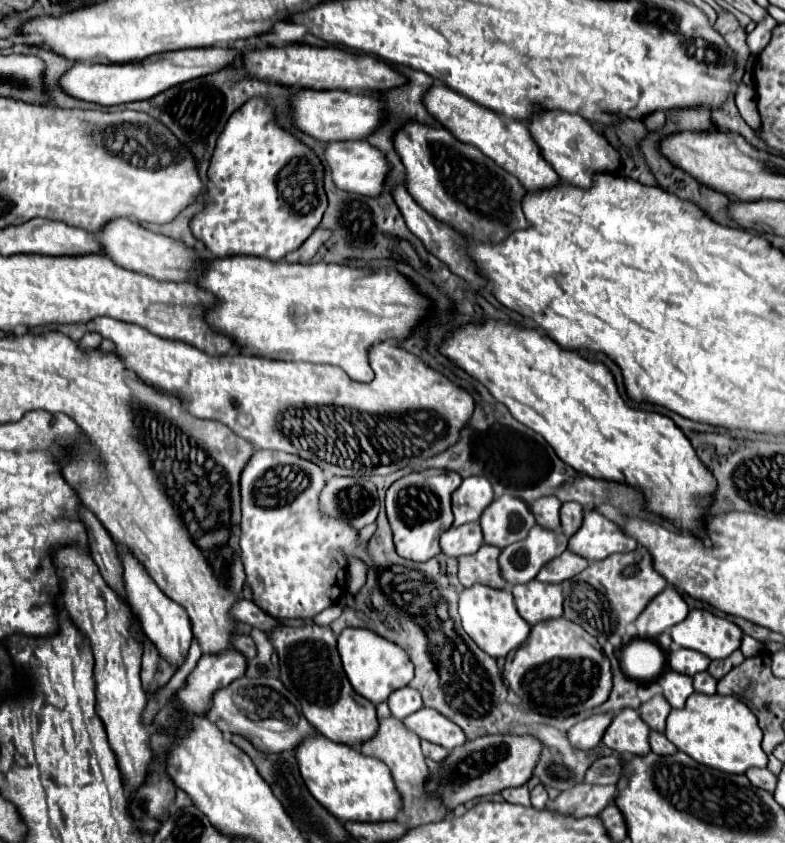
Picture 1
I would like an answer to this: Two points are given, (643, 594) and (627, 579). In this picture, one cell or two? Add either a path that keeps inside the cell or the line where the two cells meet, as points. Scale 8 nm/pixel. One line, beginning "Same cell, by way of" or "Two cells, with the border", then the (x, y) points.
Same cell, by way of (636, 588)

